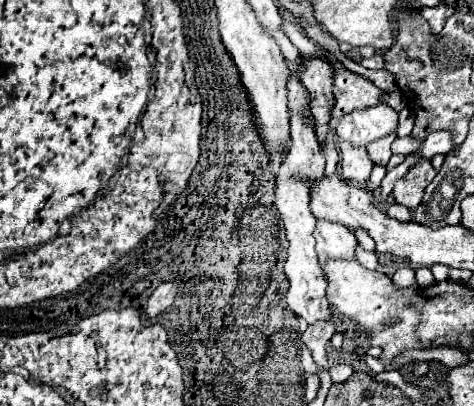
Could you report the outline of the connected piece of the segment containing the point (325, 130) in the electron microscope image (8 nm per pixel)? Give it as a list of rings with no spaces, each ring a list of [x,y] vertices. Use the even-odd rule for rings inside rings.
[[[302,55],[301,58],[304,66],[304,71],[299,72],[301,82],[307,86],[311,94],[315,132],[323,146],[329,134],[329,118],[333,110],[333,68],[321,58],[308,58]]]

